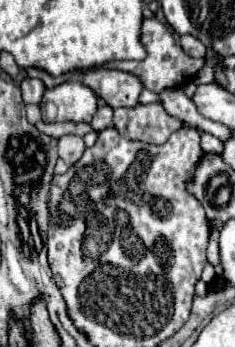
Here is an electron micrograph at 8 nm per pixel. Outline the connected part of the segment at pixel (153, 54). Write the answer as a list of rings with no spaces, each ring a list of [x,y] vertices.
[[[145,18],[143,20],[143,26],[141,26],[141,44],[147,50],[147,58],[145,60],[141,60],[141,62],[135,62],[135,60],[107,62],[107,64],[101,64],[99,68],[125,70],[129,74],[135,74],[147,90],[161,92],[163,88],[177,88],[177,86],[183,86],[189,80],[193,80],[195,74],[205,66],[205,62],[209,58],[209,54],[203,56],[203,58],[191,58],[191,56],[187,56],[183,52],[183,48],[177,44],[173,32],[165,24],[161,24],[157,18]]]

